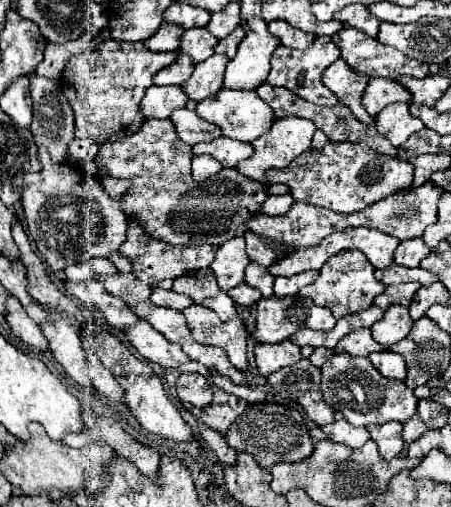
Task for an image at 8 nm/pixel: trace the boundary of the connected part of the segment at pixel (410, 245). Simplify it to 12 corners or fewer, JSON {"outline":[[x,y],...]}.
{"outline":[[418,239],[400,241],[394,263],[414,269],[430,253]]}

